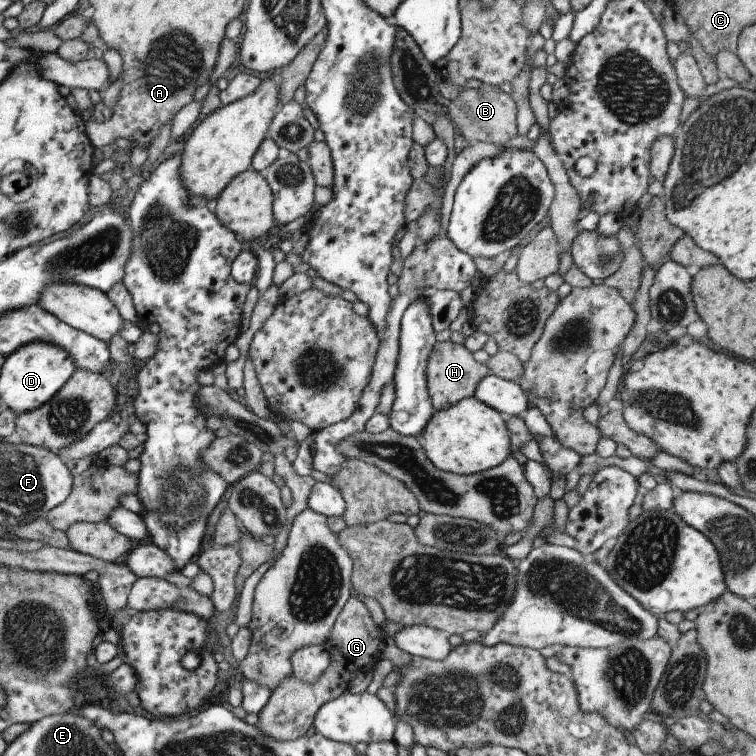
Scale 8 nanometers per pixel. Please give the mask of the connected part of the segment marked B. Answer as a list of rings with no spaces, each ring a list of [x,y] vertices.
[[[481,84],[477,89],[464,89],[448,103],[447,114],[452,126],[458,128],[469,142],[487,142],[491,144],[505,144],[517,132],[517,106],[510,95],[501,91],[498,86]]]

